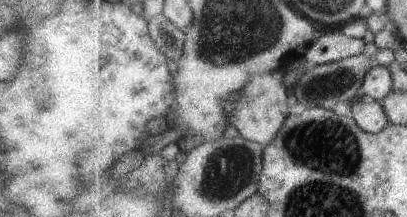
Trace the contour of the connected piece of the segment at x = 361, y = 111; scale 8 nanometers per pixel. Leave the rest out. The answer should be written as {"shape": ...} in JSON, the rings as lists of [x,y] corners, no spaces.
{"shape":[[[359,99],[351,107],[351,116],[368,133],[383,132],[391,124],[383,102],[375,99]]]}

